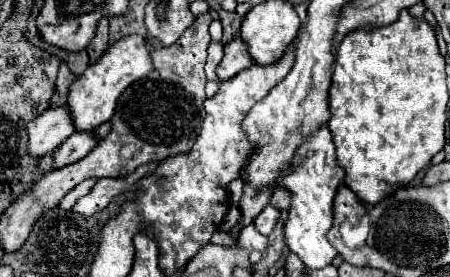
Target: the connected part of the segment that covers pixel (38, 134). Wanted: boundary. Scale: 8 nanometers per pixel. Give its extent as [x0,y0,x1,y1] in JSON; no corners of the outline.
[28,107,76,157]

